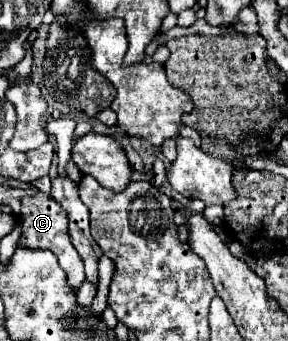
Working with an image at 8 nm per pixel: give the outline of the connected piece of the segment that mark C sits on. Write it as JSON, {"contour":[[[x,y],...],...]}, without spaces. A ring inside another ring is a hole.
{"contour":[[[37,192],[33,196],[23,196],[21,212],[19,212],[19,224],[21,224],[21,236],[19,236],[17,246],[19,248],[31,248],[31,250],[37,250],[37,248],[51,250],[57,256],[59,266],[65,270],[67,284],[71,286],[71,290],[79,290],[83,280],[85,280],[83,260],[79,260],[79,254],[75,252],[75,246],[71,244],[71,238],[67,232],[69,218],[67,218],[67,212],[61,208],[61,204],[43,192]]]}

